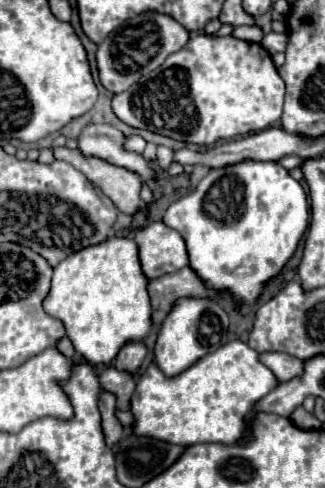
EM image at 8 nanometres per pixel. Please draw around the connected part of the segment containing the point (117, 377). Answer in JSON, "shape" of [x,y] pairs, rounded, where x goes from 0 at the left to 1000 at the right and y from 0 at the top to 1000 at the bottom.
{"shape":[[[323,752],[305,764],[305,785],[317,797],[360,805],[360,838],[366,842],[397,842],[403,809],[415,801],[415,777],[397,764],[372,764],[348,752]]]}

